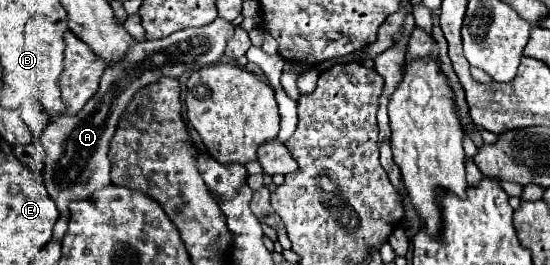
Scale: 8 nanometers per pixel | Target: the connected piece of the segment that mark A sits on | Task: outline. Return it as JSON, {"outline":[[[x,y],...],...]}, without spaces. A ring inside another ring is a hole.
{"outline":[[[217,17],[211,25],[205,25],[205,27],[177,31],[157,41],[133,43],[119,65],[105,69],[95,97],[87,101],[81,113],[73,117],[63,115],[47,125],[45,133],[37,141],[45,151],[43,181],[49,191],[49,197],[57,203],[59,215],[67,217],[69,203],[83,201],[93,191],[99,191],[111,185],[111,175],[109,175],[111,163],[107,159],[109,141],[115,133],[121,113],[125,111],[127,103],[137,93],[137,89],[161,77],[181,77],[187,71],[197,71],[201,67],[215,65],[217,61],[221,61],[231,35],[233,35],[233,25]]]}

